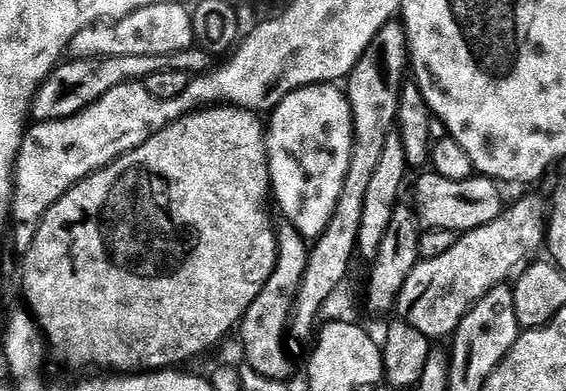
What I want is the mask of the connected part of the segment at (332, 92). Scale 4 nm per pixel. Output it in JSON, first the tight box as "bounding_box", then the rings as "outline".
{"bounding_box":[267,83,355,240],"outline":[[[334,83],[305,86],[287,95],[270,115],[267,130],[270,183],[274,199],[290,225],[307,240],[320,238],[344,190],[353,162],[355,117],[348,95]]]}

